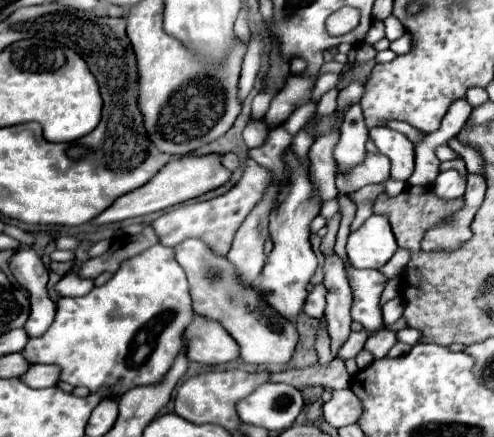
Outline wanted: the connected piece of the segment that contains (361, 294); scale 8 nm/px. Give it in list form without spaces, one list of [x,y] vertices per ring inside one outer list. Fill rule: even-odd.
[[[350,266],[350,286],[354,294],[352,320],[360,322],[368,332],[384,328],[380,298],[387,281],[378,270],[356,270]]]

